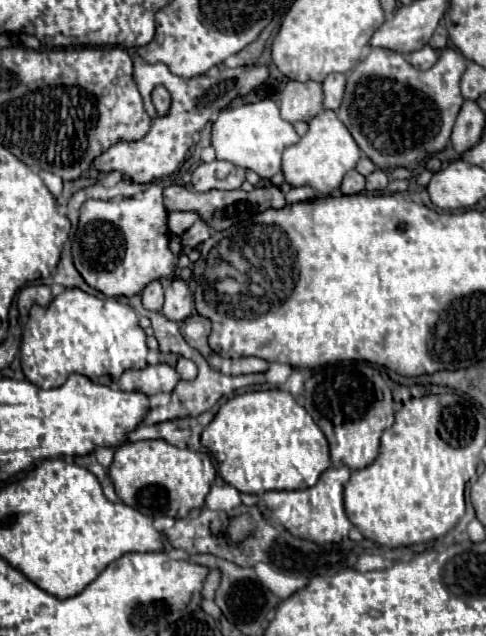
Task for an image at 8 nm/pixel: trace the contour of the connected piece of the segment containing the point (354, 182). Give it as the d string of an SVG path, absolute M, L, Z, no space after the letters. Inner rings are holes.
M357 170L347 172L339 190L343 194L359 194L359 192L365 192L365 176L361 176Z

